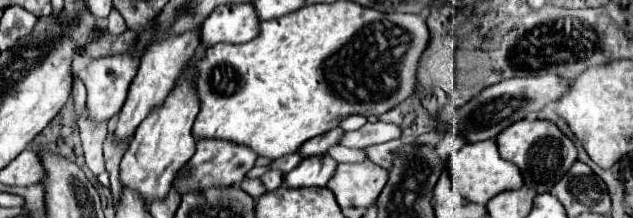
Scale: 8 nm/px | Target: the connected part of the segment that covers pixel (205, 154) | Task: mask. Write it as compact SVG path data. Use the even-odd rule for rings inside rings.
M196 139L196 153L190 159L188 169L184 171L184 179L176 181L180 193L186 191L202 191L210 185L238 185L246 177L246 173L254 167L258 155L248 147L232 141L216 141L216 139Z

